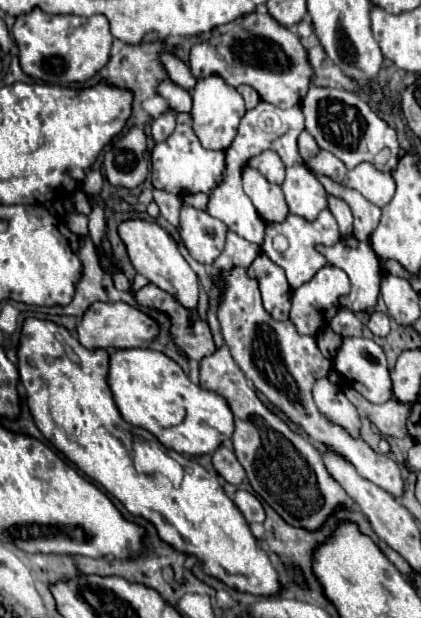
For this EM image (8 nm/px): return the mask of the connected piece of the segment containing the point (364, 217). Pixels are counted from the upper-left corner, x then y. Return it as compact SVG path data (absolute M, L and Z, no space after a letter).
M316 173L316 179L324 185L324 189L334 195L344 199L354 215L354 237L360 241L370 241L372 231L376 229L376 225L380 223L380 207L372 205L368 199L364 199L358 191L348 189L344 185L338 185L336 181L332 181L330 177L324 177L320 173Z

